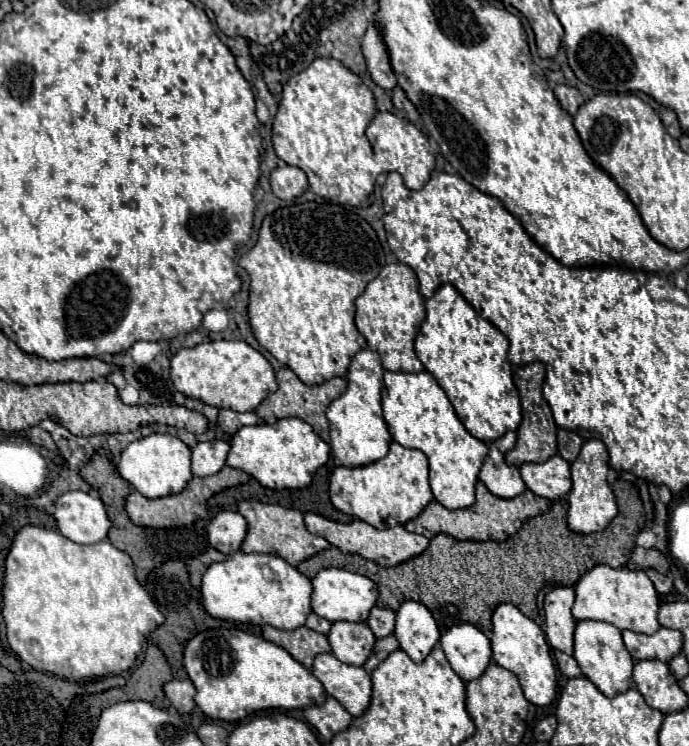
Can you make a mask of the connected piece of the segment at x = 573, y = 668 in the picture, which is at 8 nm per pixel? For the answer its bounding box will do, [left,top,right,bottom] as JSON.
[555,650,581,678]

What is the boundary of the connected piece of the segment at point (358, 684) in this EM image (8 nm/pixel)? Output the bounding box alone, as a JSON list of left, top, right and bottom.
[313,652,371,716]

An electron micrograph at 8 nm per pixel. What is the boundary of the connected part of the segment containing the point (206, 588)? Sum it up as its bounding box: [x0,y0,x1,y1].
[201,552,311,630]

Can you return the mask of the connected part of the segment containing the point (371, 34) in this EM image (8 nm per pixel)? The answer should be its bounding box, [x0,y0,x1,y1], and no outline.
[361,24,397,92]

